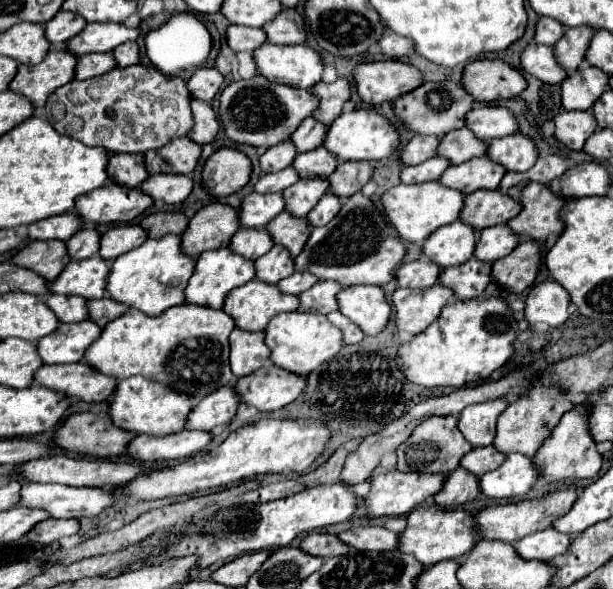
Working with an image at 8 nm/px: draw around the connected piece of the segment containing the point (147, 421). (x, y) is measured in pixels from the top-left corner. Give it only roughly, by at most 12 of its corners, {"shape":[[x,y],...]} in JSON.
{"shape":[[128,377],[108,399],[116,427],[170,435],[194,403],[168,385]]}

